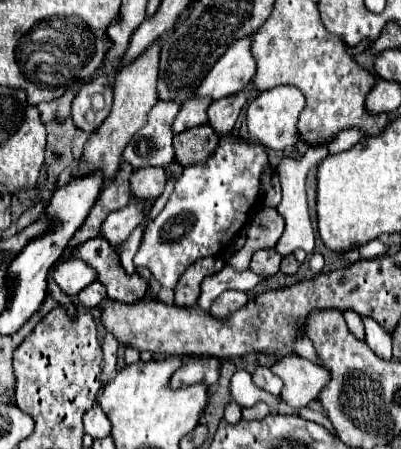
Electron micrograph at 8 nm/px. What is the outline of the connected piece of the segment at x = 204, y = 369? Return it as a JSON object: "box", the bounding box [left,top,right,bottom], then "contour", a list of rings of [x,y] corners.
{"box":[171,356,221,388],"contour":[[[185,356],[179,370],[171,376],[171,388],[181,388],[187,384],[203,382],[207,388],[219,382],[221,362],[209,356]]]}

